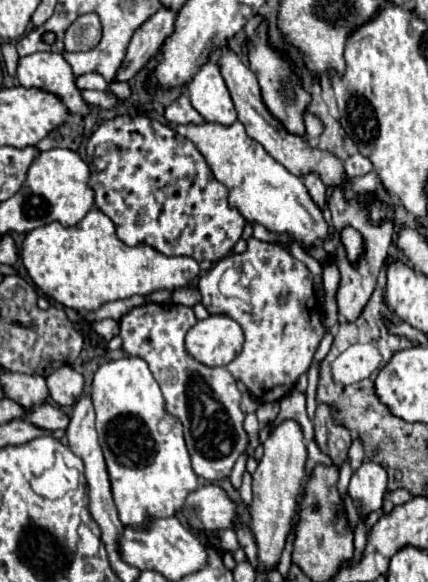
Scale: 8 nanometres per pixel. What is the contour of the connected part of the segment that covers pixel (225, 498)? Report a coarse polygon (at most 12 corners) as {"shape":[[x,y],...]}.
{"shape":[[215,483],[183,507],[199,531],[237,525],[237,503]]}

